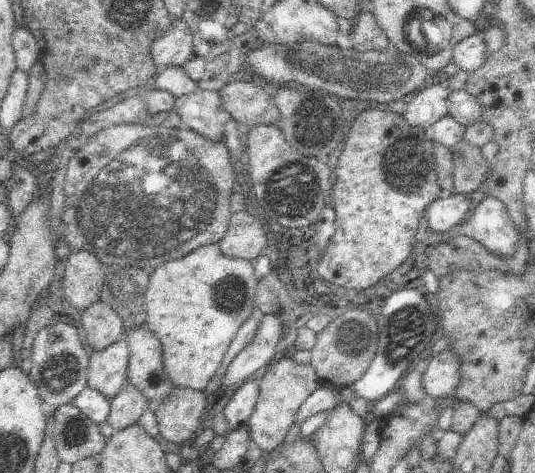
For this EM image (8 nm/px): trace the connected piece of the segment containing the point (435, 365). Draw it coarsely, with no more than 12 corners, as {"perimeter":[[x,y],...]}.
{"perimeter":[[446,348],[429,356],[423,390],[433,398],[454,397],[461,359]]}

